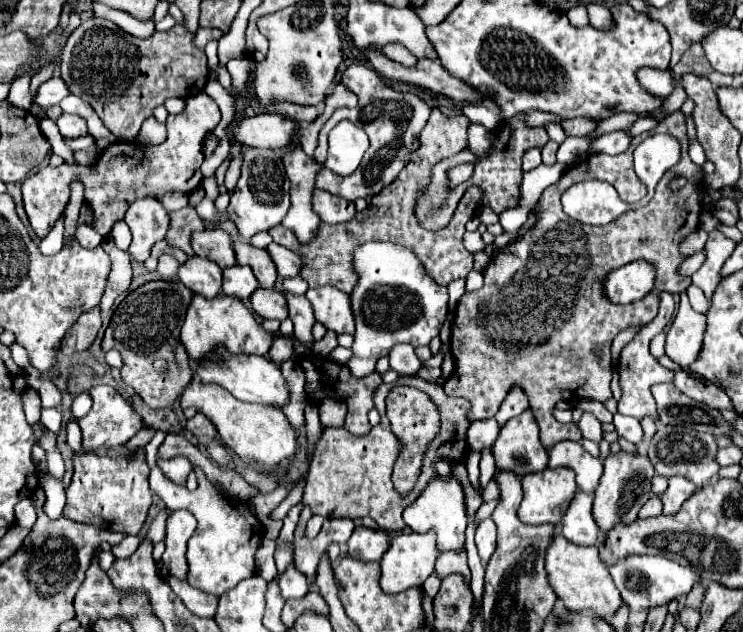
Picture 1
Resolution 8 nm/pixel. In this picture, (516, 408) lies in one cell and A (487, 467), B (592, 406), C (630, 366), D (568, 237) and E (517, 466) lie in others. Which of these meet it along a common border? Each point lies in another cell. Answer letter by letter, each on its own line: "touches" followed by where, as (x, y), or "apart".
A: apart
B: apart
C: apart
D: touches (507, 394)
E: touches (514, 417)

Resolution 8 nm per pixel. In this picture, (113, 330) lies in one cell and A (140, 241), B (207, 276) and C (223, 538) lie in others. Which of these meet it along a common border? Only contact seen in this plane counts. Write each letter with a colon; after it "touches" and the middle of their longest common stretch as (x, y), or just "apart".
A: apart
B: touches (186, 286)
C: apart

